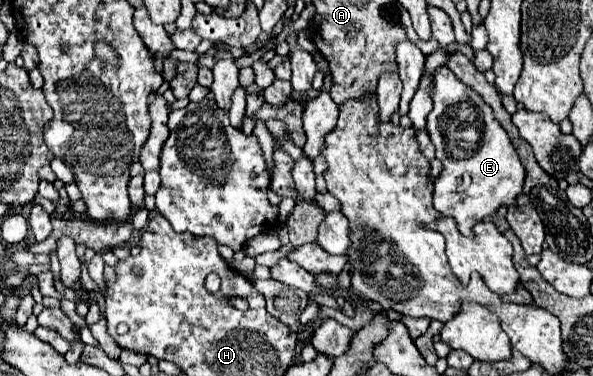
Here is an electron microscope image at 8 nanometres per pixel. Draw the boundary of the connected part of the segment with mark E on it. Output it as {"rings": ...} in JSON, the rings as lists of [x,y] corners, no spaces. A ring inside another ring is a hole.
{"rings":[[[447,66],[435,72],[433,102],[435,106],[427,116],[427,134],[431,136],[437,158],[443,164],[441,174],[435,180],[433,206],[443,216],[455,218],[461,232],[465,236],[471,236],[477,222],[493,216],[501,206],[513,206],[517,202],[517,196],[523,192],[525,184],[525,166],[521,164],[507,132],[495,120],[493,110],[475,90],[467,88],[461,80],[457,80],[457,76],[447,70]],[[467,126],[475,126],[479,130],[479,142],[475,142],[479,146],[475,146],[469,156],[459,160],[451,154],[451,150],[455,146],[463,146],[467,150],[467,144],[461,144],[463,138],[459,138],[459,132]]]}

